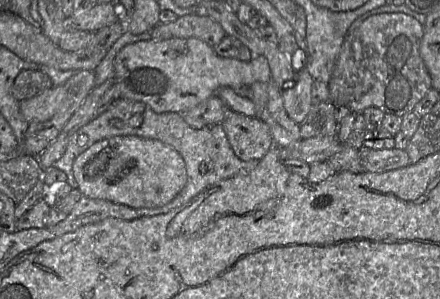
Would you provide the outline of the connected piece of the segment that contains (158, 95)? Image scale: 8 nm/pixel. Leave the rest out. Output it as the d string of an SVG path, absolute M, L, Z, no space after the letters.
M171 38L138 41L124 46L114 59L114 79L121 88L121 98L145 103L156 113L184 113L204 100L214 96L221 87L249 87L255 82L272 79L269 63L262 55L244 62L234 58L220 57L214 48L198 38Z

